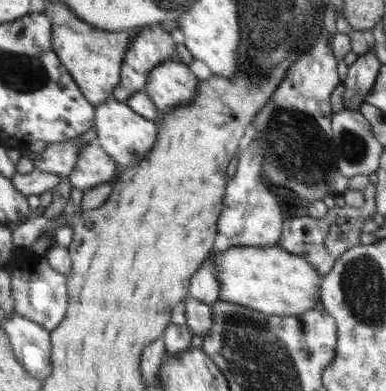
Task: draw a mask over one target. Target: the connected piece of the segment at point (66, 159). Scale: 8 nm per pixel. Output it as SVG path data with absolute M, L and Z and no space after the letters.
M68 142L49 144L43 153L31 154L28 151L28 159L34 165L34 169L64 177L74 170L80 152L82 152L82 144L72 145Z

